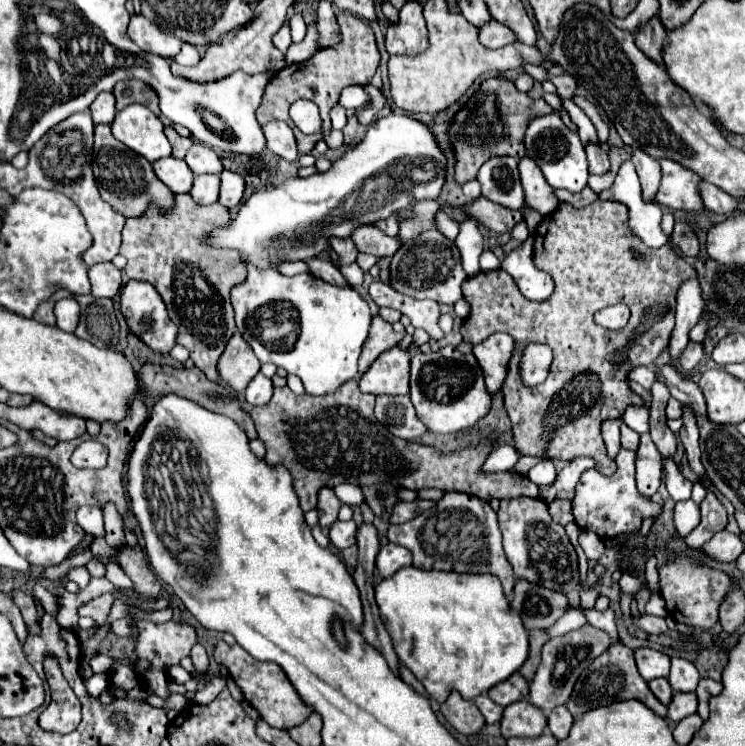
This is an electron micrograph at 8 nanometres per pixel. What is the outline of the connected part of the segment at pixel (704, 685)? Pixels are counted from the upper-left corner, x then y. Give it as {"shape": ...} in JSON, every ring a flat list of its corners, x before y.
{"shape":[[701,679,699,687,697,687,697,697,699,697,699,709,697,713,701,715,703,721,709,719,709,699,721,693,721,683,713,681,713,679]]}

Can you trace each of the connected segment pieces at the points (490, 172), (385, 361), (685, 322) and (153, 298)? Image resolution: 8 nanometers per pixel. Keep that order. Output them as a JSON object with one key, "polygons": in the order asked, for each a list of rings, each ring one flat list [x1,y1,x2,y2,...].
{"polygons":[[[491,157,479,169,477,181,481,183,481,195,489,201,507,209,523,207,525,195,519,181,515,157]],[[399,345,381,353,361,375,359,389,373,395,407,395,409,393,409,351]],[[693,277,683,281,681,287,677,289,677,325,673,329,669,342,671,361,675,361,689,343,689,332,699,321,703,309,705,303,703,303,699,279]],[[127,281,127,285,121,289,121,313,131,329,133,335,137,335,149,349,153,349,159,355,167,355,177,337,177,325,169,319,165,303,161,295,157,295,157,289,153,289,145,281]]]}

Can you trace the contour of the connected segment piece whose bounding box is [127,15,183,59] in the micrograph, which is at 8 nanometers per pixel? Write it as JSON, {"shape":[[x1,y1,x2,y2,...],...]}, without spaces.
{"shape":[[143,15,131,17,127,33,143,51,155,53,155,55,165,57,165,59,173,59,183,45,181,39,161,31,155,23,149,23,149,19,145,19]]}

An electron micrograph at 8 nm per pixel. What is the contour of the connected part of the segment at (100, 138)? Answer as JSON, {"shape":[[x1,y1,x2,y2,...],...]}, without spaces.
{"shape":[[95,125,95,151,93,151,93,175,97,189,101,193,101,199,109,203,117,213,125,217,137,217,147,211,149,205,157,205,159,211,171,211,175,203,175,193,169,191,153,175,151,163,125,147,121,141,117,141,111,133,109,125]]}

